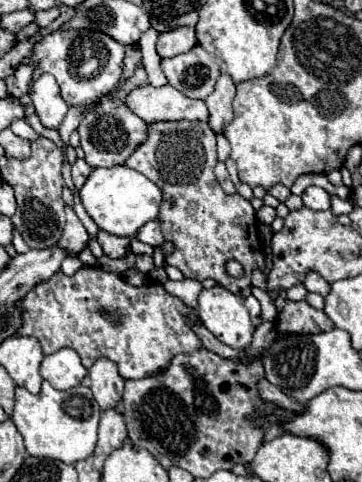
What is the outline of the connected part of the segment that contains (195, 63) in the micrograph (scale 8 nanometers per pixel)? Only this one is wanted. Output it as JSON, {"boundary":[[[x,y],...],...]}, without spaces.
{"boundary":[[[193,46],[185,54],[161,60],[161,70],[165,72],[169,84],[189,98],[205,100],[217,82],[219,68],[201,46]]]}

